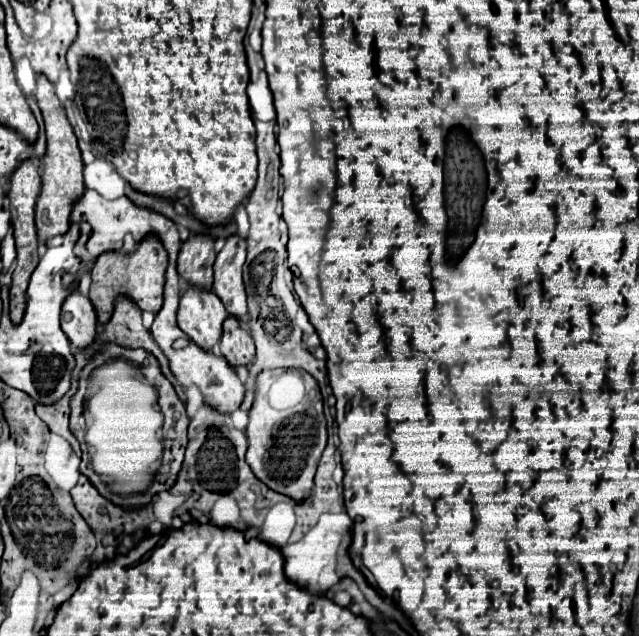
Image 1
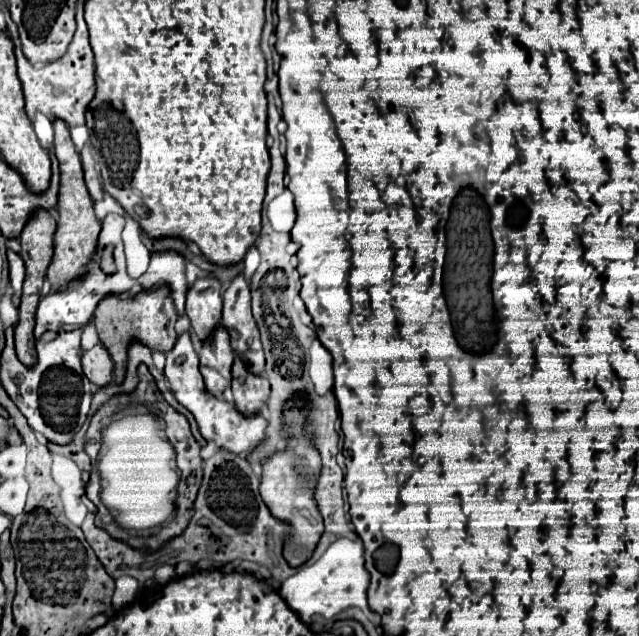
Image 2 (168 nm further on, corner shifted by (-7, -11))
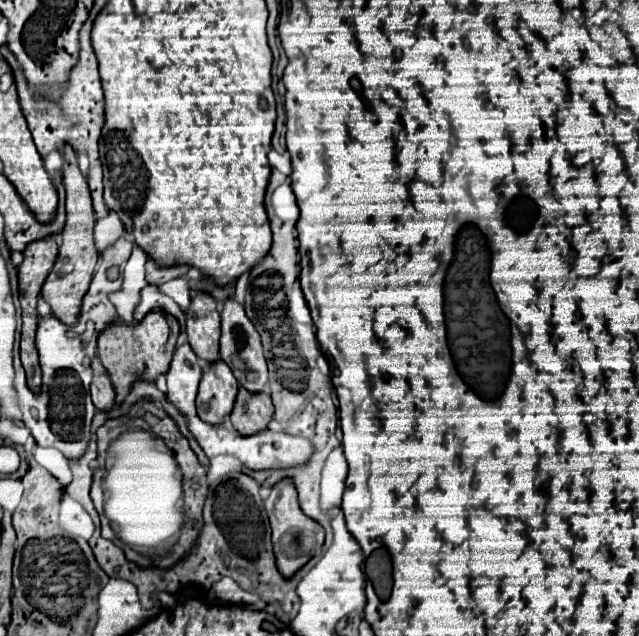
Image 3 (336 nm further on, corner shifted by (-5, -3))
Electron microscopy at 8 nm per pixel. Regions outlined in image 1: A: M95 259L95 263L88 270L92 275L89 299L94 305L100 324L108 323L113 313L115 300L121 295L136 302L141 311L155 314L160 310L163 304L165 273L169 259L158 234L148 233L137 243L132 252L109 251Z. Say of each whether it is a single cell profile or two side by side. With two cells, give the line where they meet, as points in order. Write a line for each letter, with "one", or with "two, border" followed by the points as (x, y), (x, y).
A: one

